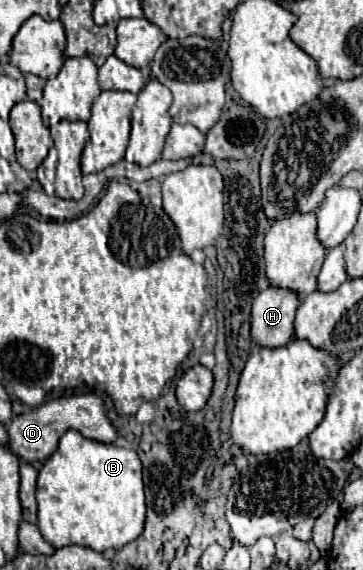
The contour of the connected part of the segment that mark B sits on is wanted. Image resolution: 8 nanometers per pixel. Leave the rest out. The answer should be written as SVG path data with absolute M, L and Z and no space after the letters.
M74 429L60 437L58 451L40 469L36 499L38 529L56 549L76 543L104 553L122 549L144 531L146 497L136 451L90 441Z

